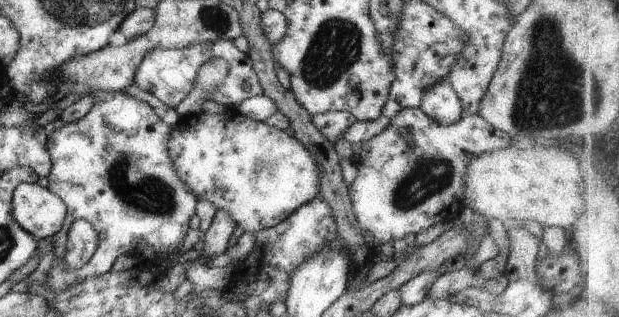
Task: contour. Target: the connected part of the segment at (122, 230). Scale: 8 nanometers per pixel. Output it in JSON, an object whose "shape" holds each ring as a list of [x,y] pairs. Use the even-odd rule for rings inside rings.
{"shape":[[[89,90],[87,95],[95,97],[93,108],[81,119],[65,124],[48,137],[47,150],[52,168],[47,180],[47,189],[53,192],[67,206],[67,215],[61,231],[51,237],[53,244],[54,265],[46,272],[44,286],[51,293],[65,293],[89,278],[101,276],[112,271],[112,268],[125,254],[138,254],[141,249],[150,247],[163,257],[175,254],[189,230],[189,221],[196,214],[197,196],[181,182],[173,168],[169,154],[171,126],[168,126],[155,114],[155,110],[142,100],[133,98],[120,91],[102,92]],[[87,220],[98,235],[98,246],[91,259],[77,268],[69,270],[63,264],[68,233],[73,222]]]}

